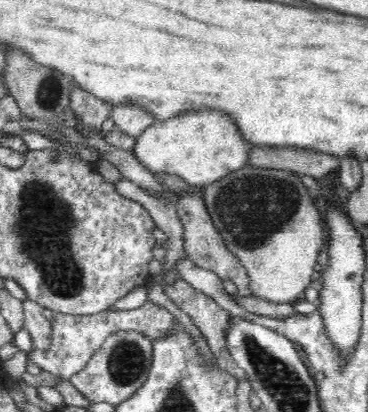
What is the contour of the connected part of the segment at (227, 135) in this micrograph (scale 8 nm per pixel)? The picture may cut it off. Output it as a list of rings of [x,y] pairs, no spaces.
[[[203,109],[152,123],[136,137],[132,152],[151,172],[174,173],[187,184],[203,187],[249,165],[254,147],[243,138],[239,125],[230,115],[215,109]]]

